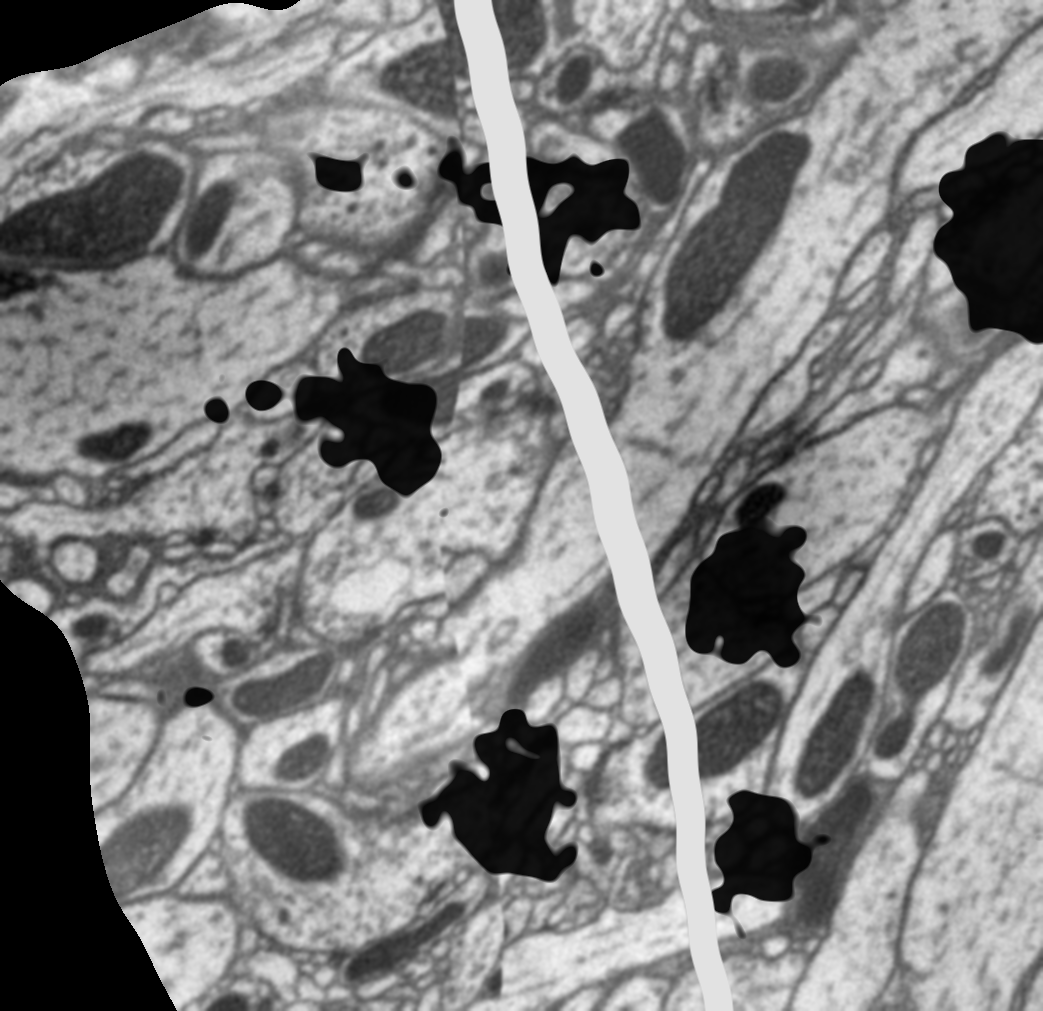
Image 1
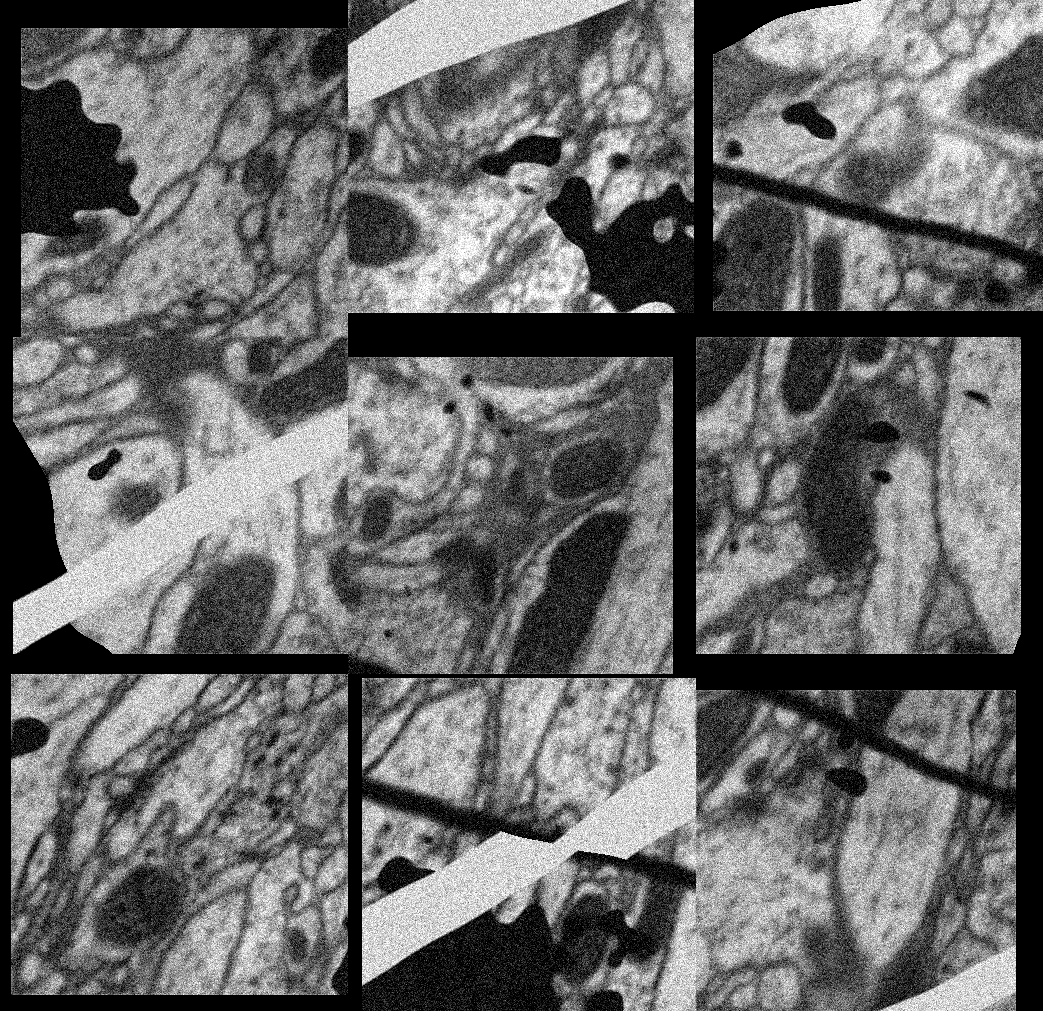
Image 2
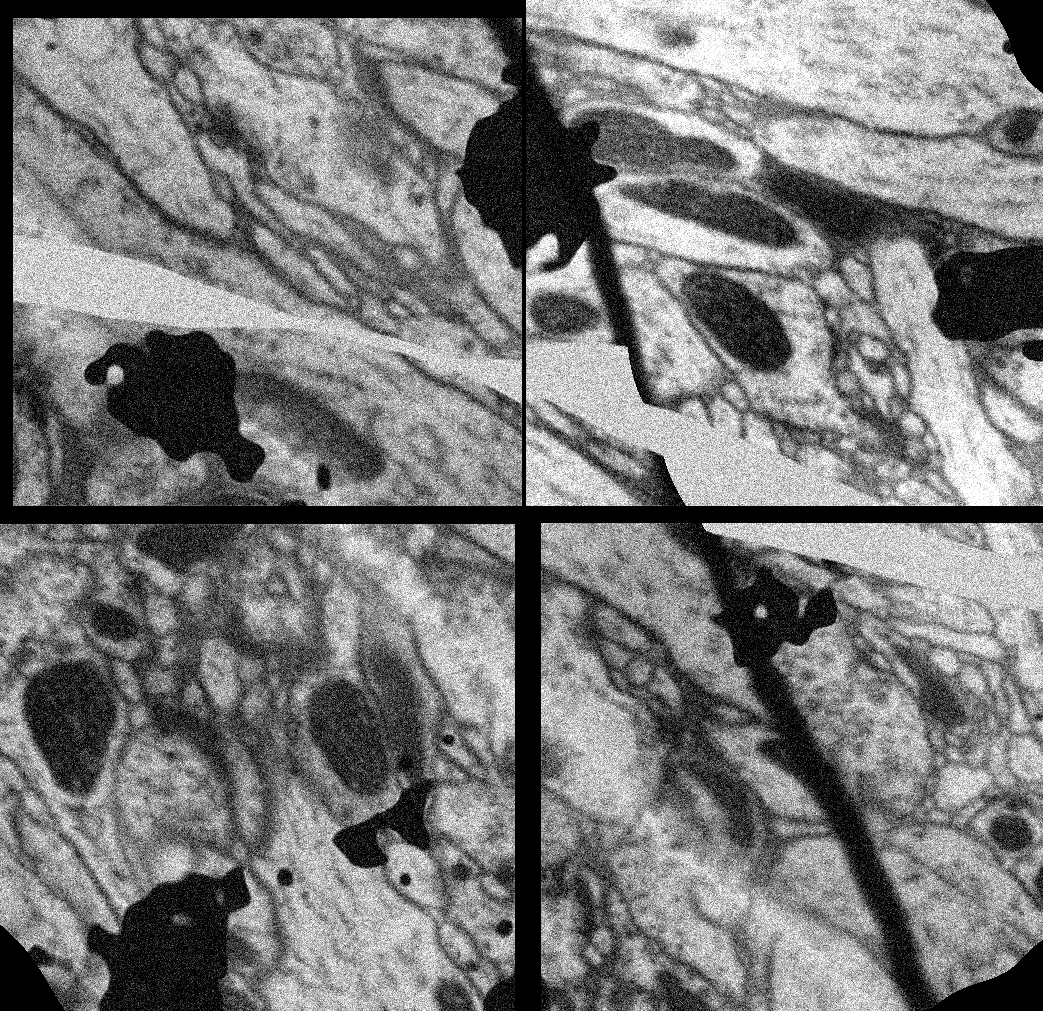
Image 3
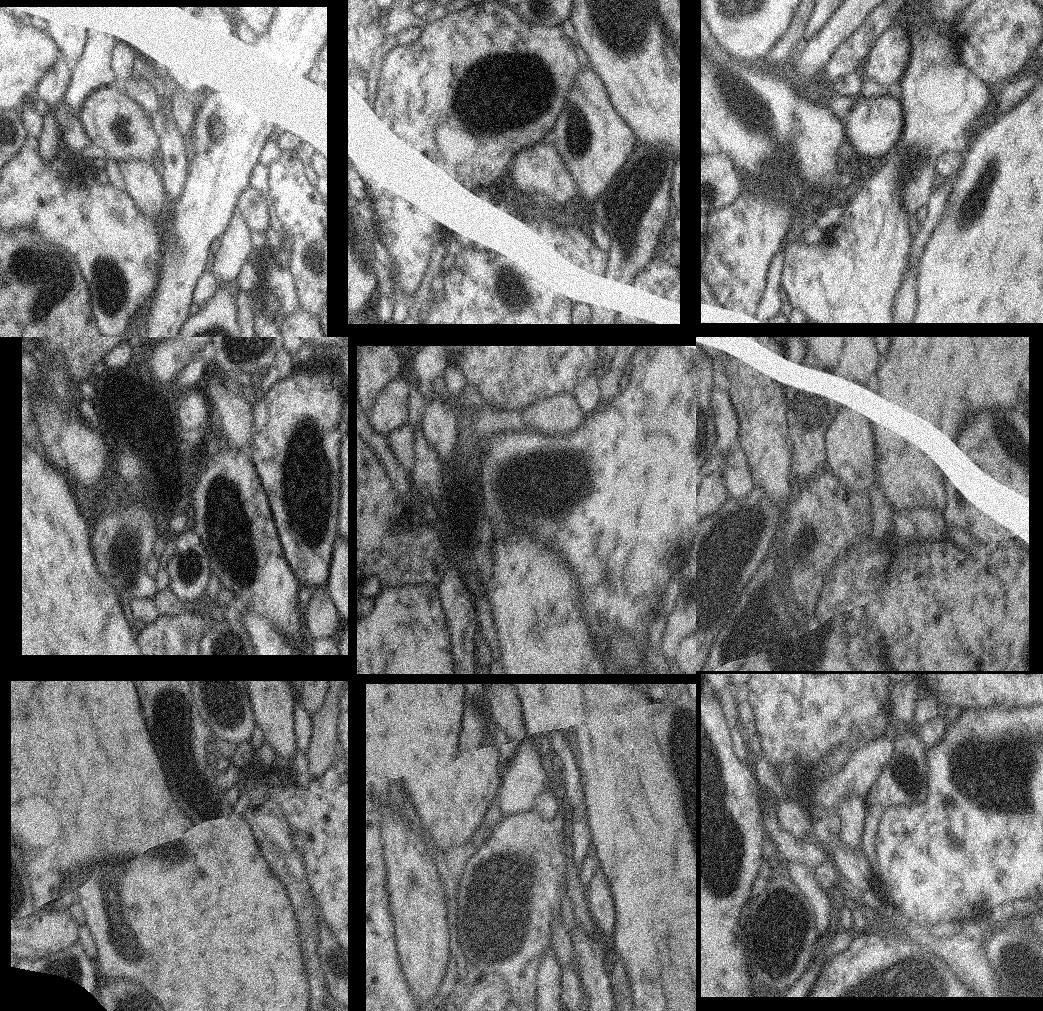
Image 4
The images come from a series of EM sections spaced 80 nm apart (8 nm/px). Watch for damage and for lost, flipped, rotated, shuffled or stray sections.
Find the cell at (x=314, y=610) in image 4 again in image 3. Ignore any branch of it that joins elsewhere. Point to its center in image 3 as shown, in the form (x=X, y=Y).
(x=621, y=255)

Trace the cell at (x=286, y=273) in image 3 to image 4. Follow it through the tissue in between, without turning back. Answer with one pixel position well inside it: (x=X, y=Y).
(x=599, y=895)

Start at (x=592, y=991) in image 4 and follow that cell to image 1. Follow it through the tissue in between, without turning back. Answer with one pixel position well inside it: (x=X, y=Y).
(x=923, y=232)

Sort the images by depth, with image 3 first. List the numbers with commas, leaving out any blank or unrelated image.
3, 1, 2, 4

